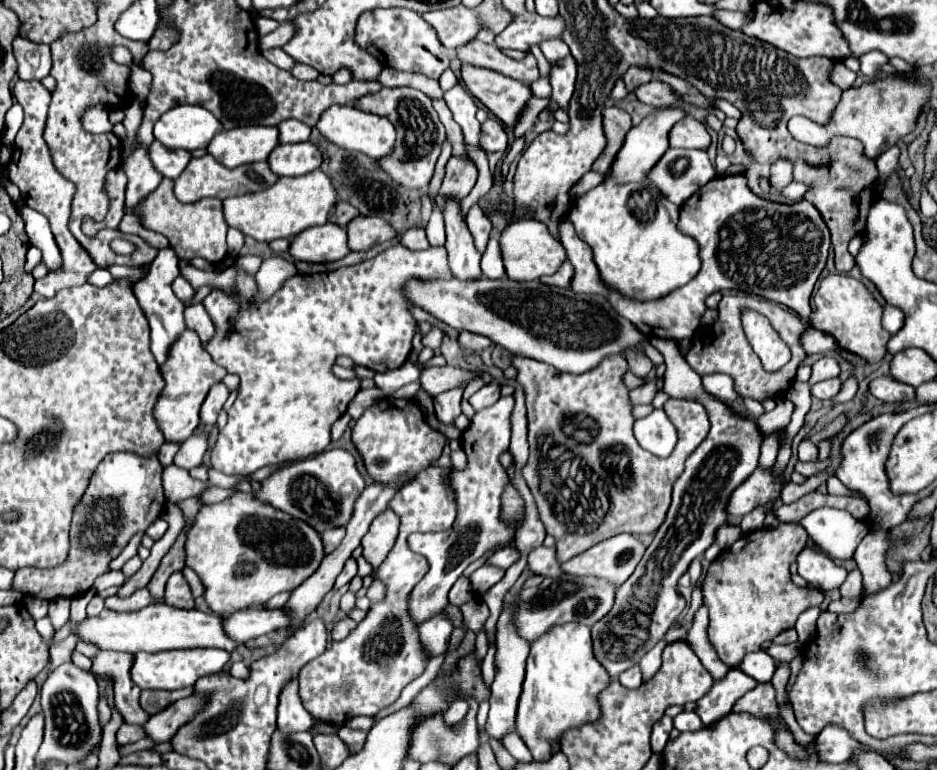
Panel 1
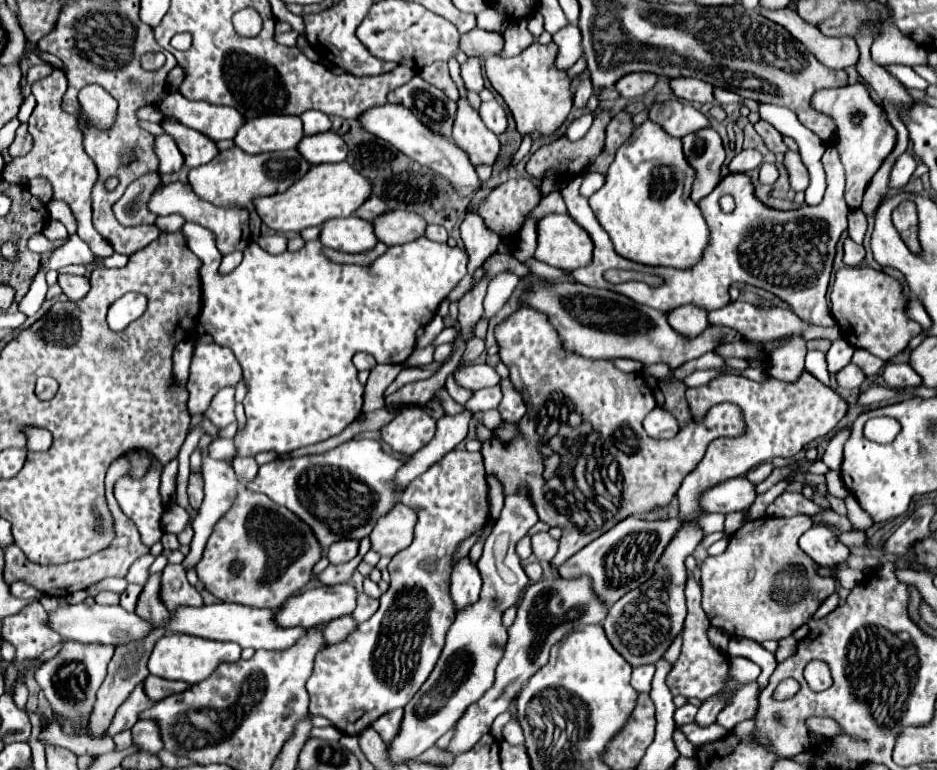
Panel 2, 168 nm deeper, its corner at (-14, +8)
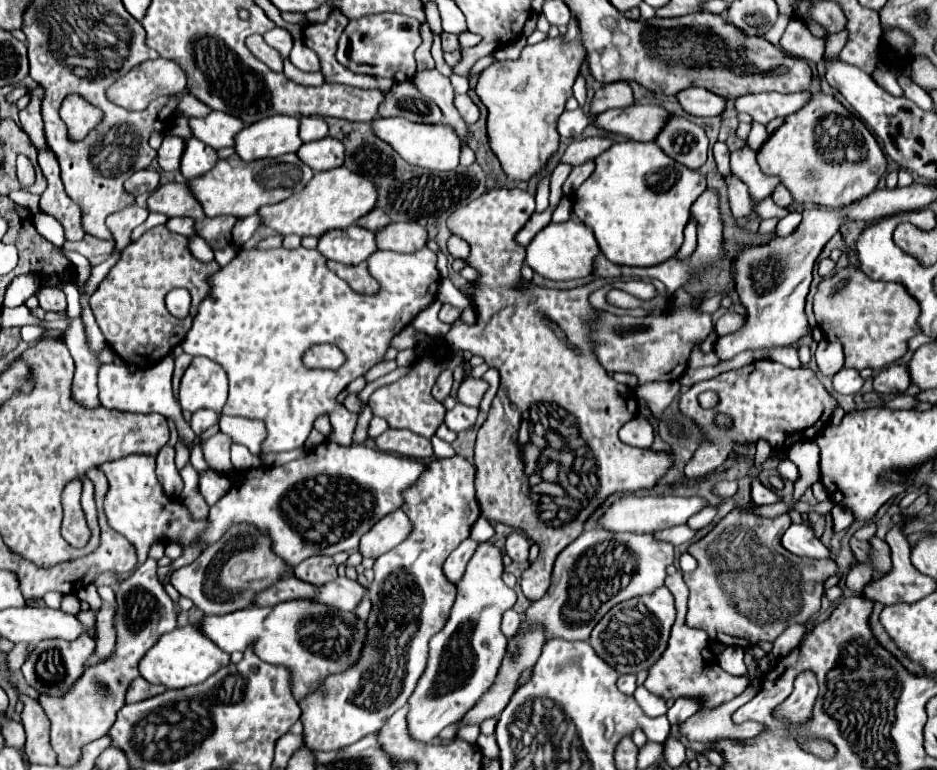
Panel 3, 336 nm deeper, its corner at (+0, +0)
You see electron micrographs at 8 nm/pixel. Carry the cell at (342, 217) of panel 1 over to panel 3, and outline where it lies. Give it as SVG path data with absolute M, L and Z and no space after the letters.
M378 207L374 211L370 211L368 215L364 215L362 219L358 219L358 225L362 225L364 229L370 229L370 231L380 231L388 223L390 223L390 217L382 209L378 209Z

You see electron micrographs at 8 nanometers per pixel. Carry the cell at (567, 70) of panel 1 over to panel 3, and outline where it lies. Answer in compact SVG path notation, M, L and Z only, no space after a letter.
M564 111L558 119L558 133L562 137L578 137L588 127L588 123L590 123L590 119L586 113Z

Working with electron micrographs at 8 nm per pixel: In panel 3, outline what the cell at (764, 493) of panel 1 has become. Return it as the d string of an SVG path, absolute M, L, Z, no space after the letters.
M622 495L598 519L598 527L614 533L652 533L674 525L684 525L688 517L706 507L700 497L652 497L652 495Z

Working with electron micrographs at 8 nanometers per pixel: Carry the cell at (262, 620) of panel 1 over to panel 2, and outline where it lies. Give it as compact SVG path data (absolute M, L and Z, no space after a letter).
M352 585L312 587L296 593L288 603L276 609L276 623L282 627L304 627L322 625L332 619L350 615L356 607L356 591Z

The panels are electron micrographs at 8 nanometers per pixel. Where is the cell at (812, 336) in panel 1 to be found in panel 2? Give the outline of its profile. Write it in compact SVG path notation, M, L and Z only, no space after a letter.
M732 301L722 309L710 311L708 313L708 323L710 325L718 325L718 327L730 327L738 333L742 333L742 337L746 339L756 339L756 341L764 341L764 339L772 339L772 337L784 337L784 335L800 335L804 341L812 341L812 339L828 339L828 341L836 341L840 339L840 329L836 325L832 327L816 327L812 323L804 323L800 317L796 317L790 307L780 305L774 307L770 311L762 311L760 307L752 305L752 303L744 303L744 301Z

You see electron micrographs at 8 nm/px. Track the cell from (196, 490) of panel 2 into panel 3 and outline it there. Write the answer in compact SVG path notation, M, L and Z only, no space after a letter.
M178 439L178 443L176 443L176 467L178 469L182 469L186 463L188 463L188 457L190 457L190 451L188 451L188 447L184 445L184 441L180 441Z

